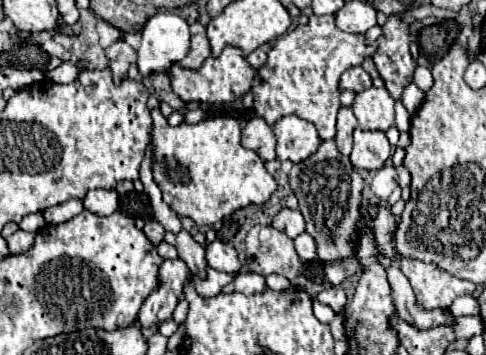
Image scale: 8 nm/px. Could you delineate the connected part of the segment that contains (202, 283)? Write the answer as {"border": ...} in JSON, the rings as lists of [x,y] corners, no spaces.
{"border":[[[208,267],[204,279],[192,275],[192,285],[194,285],[194,289],[198,291],[200,297],[208,299],[208,297],[218,295],[218,293],[222,291],[222,287],[224,287],[226,283],[230,283],[232,279],[234,279],[232,273],[218,273],[216,269],[210,269],[210,267]]]}

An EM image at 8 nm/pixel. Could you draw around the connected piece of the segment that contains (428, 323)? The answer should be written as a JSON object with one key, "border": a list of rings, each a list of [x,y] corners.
{"border":[[[390,263],[390,267],[386,269],[388,273],[388,283],[392,287],[392,297],[394,297],[394,307],[398,311],[398,315],[416,325],[418,329],[430,329],[430,327],[438,327],[438,325],[452,325],[454,323],[454,315],[446,309],[434,309],[434,311],[424,311],[414,297],[414,291],[410,287],[410,281],[404,277],[404,273],[398,269],[398,265]]]}

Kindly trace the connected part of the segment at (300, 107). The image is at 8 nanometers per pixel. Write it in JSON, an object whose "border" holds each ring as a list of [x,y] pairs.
{"border":[[[310,17],[310,25],[298,25],[294,31],[282,35],[272,51],[268,63],[258,69],[262,85],[252,89],[254,111],[272,127],[284,115],[296,115],[316,125],[320,139],[334,139],[336,113],[340,109],[340,75],[372,55],[376,45],[366,45],[364,35],[344,33],[334,25],[334,17]]]}

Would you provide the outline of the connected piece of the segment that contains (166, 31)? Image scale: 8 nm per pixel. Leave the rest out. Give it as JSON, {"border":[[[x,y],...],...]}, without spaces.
{"border":[[[170,11],[156,13],[148,19],[142,31],[142,43],[138,47],[138,71],[140,75],[168,73],[170,67],[190,51],[188,23]]]}

